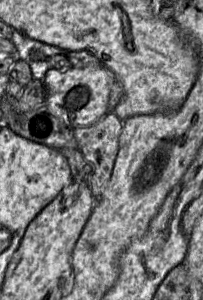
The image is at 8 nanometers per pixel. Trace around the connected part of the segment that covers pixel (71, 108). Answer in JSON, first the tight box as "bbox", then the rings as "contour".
{"bbox":[43,65,114,129],"contour":[[[103,65],[71,67],[66,71],[49,69],[43,80],[46,89],[45,106],[52,115],[71,129],[90,126],[109,112],[108,102],[113,80],[114,76]]]}

